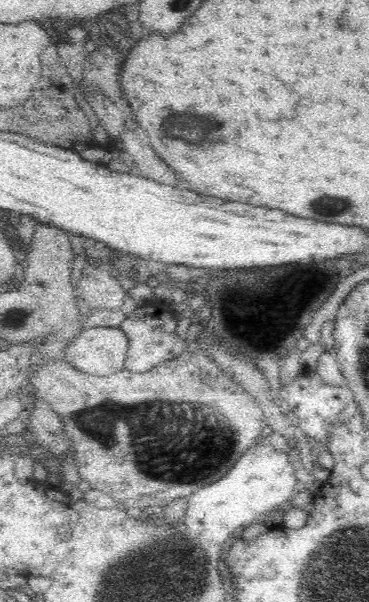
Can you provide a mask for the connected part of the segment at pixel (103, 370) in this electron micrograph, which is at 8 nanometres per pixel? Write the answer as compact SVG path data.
M100 318L90 324L72 339L72 345L65 351L65 360L75 369L89 375L109 377L125 369L129 341L127 335L108 318Z

